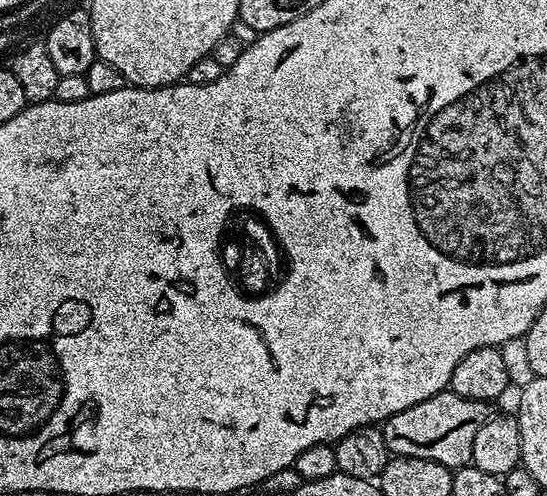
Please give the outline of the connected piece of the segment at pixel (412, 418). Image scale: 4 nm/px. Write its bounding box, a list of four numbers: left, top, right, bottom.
[381,391,493,471]

